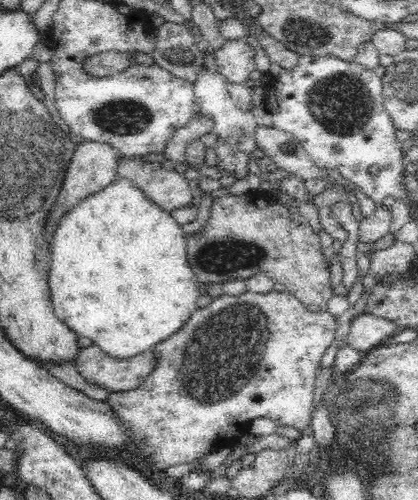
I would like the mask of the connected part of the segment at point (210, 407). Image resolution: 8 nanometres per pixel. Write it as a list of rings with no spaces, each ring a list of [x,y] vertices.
[[[273,289],[269,293],[251,293],[247,291],[237,295],[237,297],[223,294],[212,300],[209,305],[202,308],[198,307],[177,333],[173,333],[165,341],[157,343],[153,349],[158,355],[157,363],[154,365],[153,371],[145,378],[145,381],[142,381],[142,384],[137,386],[137,389],[111,392],[109,399],[104,403],[113,410],[114,416],[118,417],[118,420],[126,427],[130,441],[146,457],[150,457],[150,463],[159,470],[166,470],[168,467],[173,467],[173,465],[187,463],[187,461],[193,461],[197,457],[203,457],[211,449],[232,447],[237,437],[241,435],[239,425],[249,425],[253,419],[259,417],[267,417],[279,427],[295,427],[295,429],[302,430],[310,427],[316,371],[320,367],[323,353],[335,339],[335,327],[337,327],[337,317],[327,311],[319,313],[305,309],[304,305],[291,292],[277,292]]]

